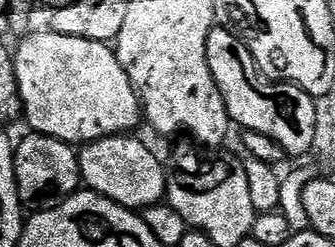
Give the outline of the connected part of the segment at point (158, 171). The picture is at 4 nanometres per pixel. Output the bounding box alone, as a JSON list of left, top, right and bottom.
[79,134,167,213]

